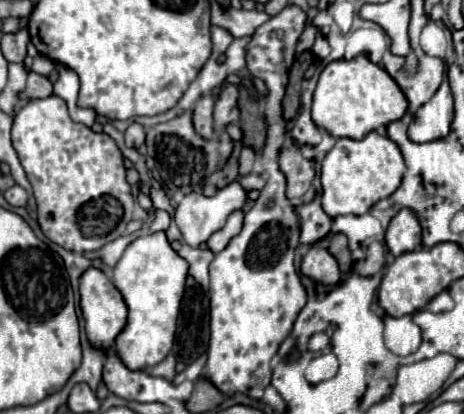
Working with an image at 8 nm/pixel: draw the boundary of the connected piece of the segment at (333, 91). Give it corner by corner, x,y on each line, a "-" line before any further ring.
360,55
352,61
332,61
324,67
314,91
312,121
332,137
350,137
360,141
370,131
400,119
406,109
408,101
392,77
366,55

